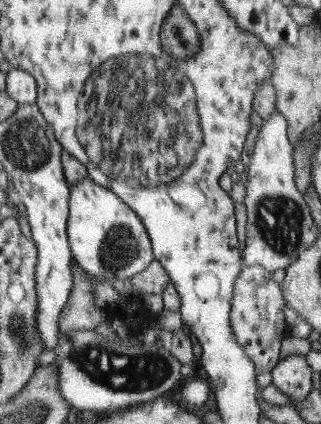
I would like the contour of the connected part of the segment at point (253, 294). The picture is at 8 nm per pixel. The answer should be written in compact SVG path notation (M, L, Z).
M262 265L242 267L234 283L230 325L236 341L255 364L256 374L271 372L279 361L282 341L290 334L284 315L286 306L282 287L274 281L273 273L269 273Z

